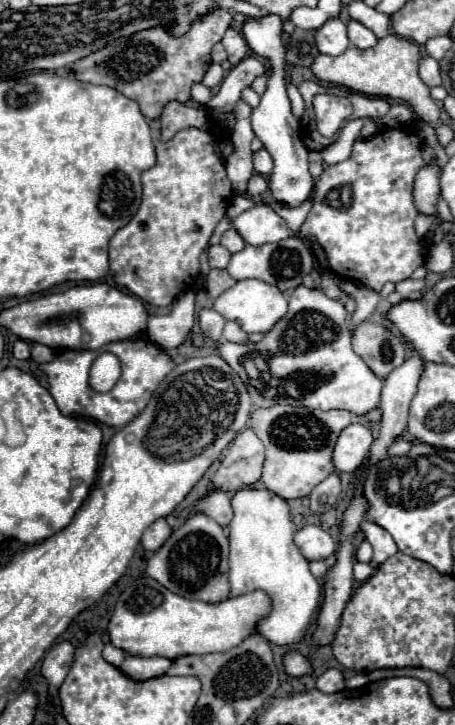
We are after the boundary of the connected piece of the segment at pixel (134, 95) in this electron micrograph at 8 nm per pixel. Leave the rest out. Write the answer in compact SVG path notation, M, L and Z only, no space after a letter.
M217 7L209 11L209 15L199 15L185 35L173 35L171 27L149 27L145 31L137 31L137 35L129 35L129 39L115 39L101 51L79 59L71 65L73 75L79 81L105 85L129 99L135 99L141 107L141 113L149 121L155 121L161 117L165 103L185 103L191 99L191 87L201 83L211 65L211 47L223 39L229 25L231 13L223 7Z

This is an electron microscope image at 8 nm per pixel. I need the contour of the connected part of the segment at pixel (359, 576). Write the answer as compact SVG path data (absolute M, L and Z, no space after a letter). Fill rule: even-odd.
M357 561L355 563L355 569L353 569L353 575L355 575L355 581L365 581L369 575L373 573L373 567L371 563L363 563L363 561Z

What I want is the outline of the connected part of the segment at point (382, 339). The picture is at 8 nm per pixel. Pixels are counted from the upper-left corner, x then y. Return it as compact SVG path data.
M361 323L357 327L353 335L353 349L381 379L385 379L395 367L399 367L407 355L405 343L399 333L375 323Z

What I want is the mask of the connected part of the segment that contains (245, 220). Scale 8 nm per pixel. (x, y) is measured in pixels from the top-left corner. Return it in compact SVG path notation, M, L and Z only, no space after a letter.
M259 203L243 211L233 221L233 227L239 231L245 243L255 245L255 247L265 245L265 243L275 243L293 235L287 223L265 203Z

